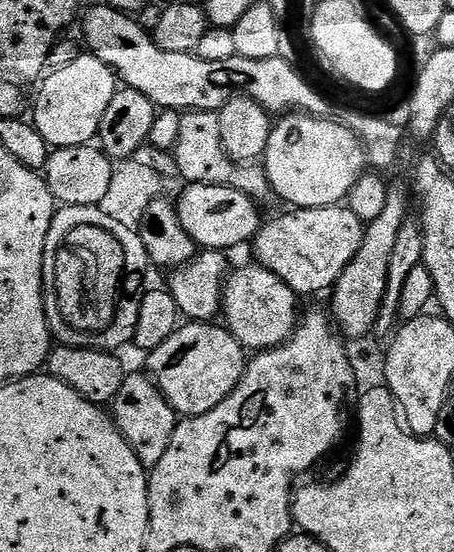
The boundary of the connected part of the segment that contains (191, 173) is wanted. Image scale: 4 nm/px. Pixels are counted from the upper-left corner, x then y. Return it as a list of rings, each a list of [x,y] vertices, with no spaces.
[[[198,110],[182,117],[179,138],[175,147],[181,178],[186,183],[207,184],[208,186],[226,186],[243,192],[258,204],[264,204],[274,197],[271,184],[265,175],[264,165],[238,164],[231,161],[223,148],[223,136],[219,136],[219,116],[216,112]]]

